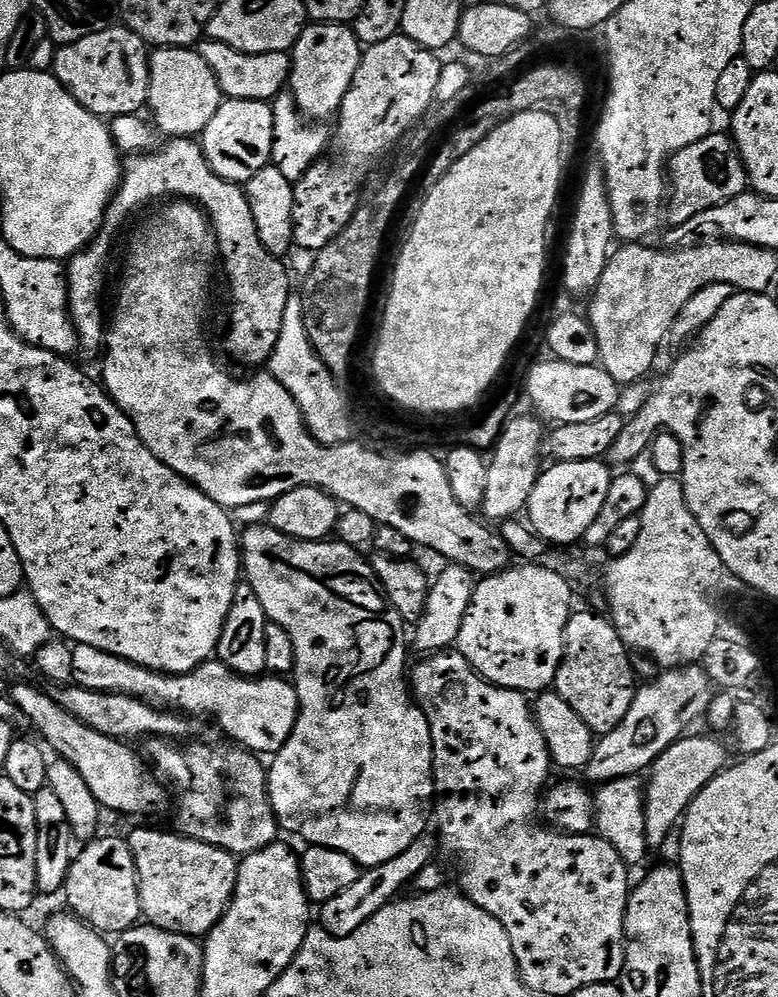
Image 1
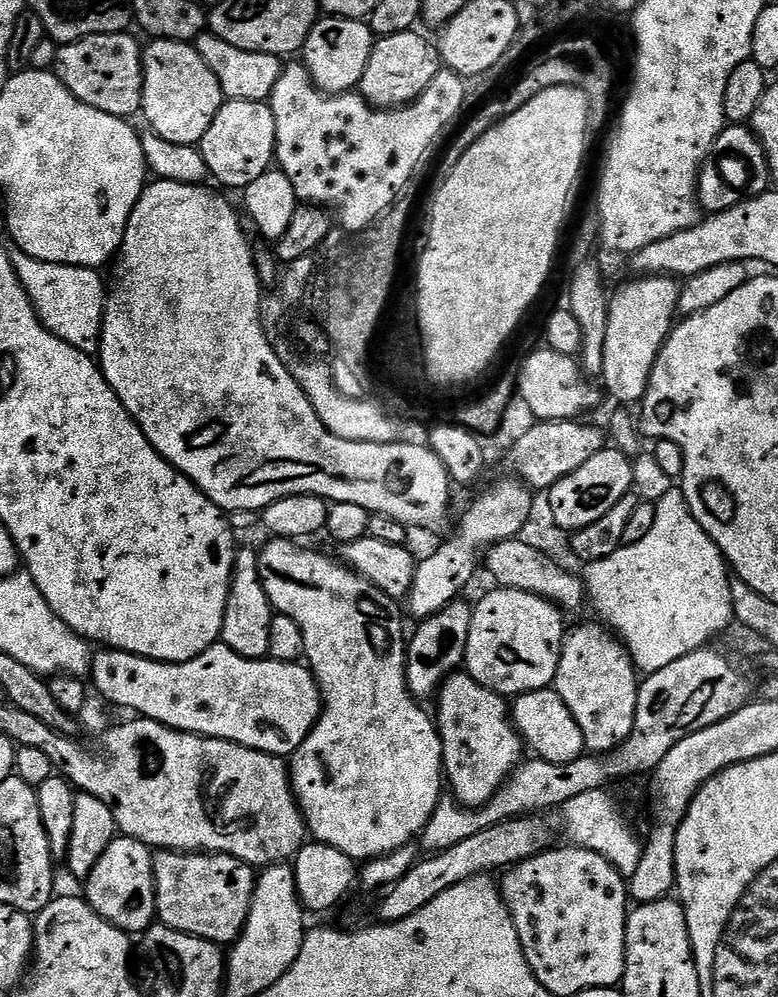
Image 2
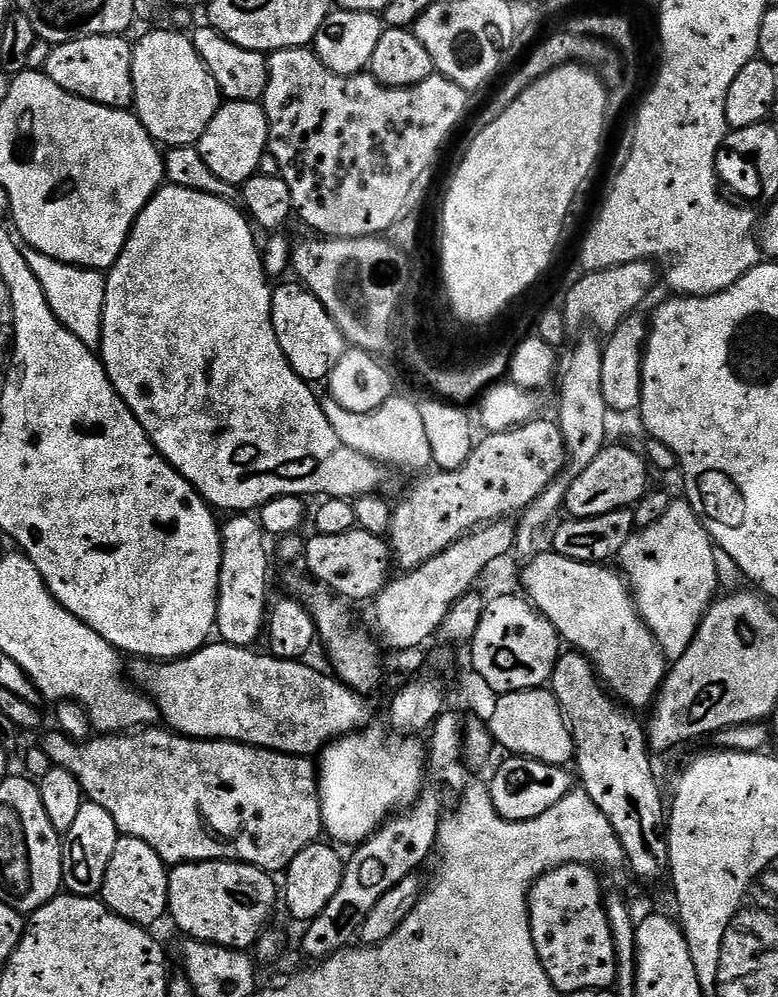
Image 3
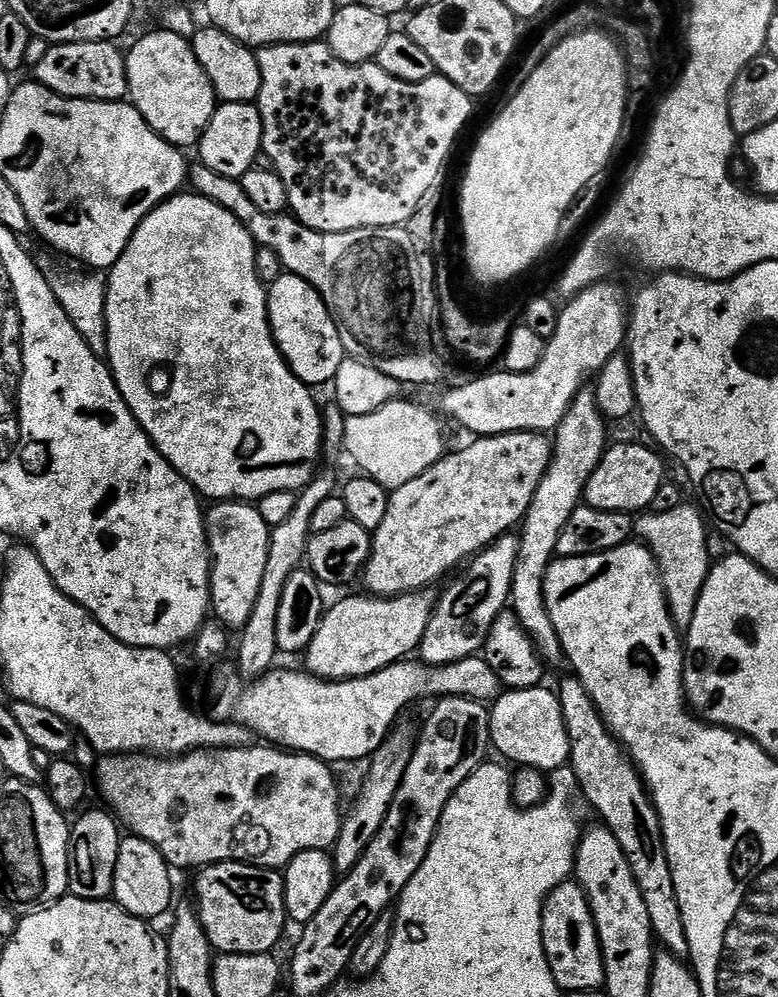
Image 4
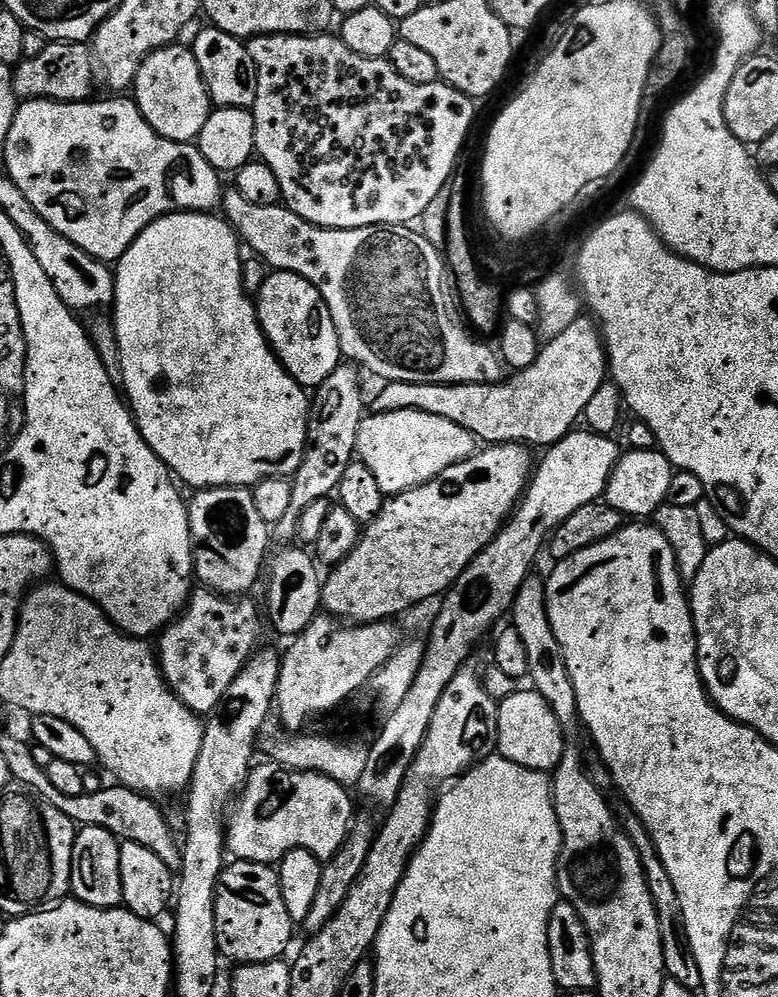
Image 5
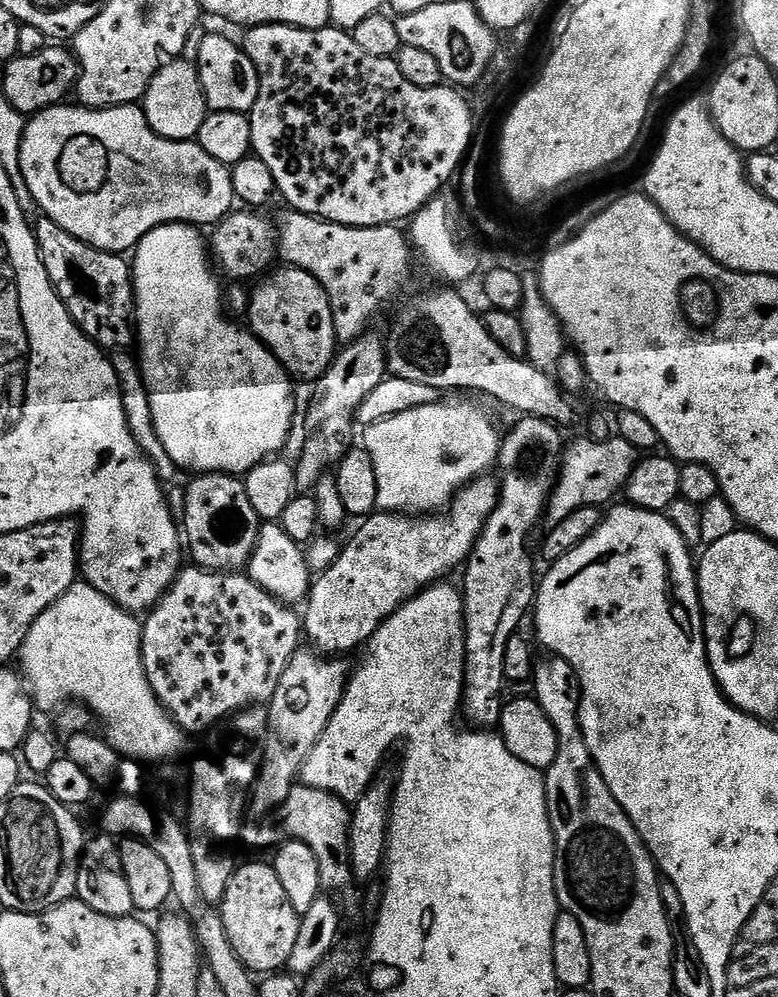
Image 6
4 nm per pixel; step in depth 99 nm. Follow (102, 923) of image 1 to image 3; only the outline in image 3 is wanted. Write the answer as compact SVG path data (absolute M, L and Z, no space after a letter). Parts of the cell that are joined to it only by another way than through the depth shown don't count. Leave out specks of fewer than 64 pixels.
M121 835L114 846L110 866L106 866L106 878L102 882L99 899L115 914L141 926L153 926L165 919L168 910L169 865L142 842L142 838Z

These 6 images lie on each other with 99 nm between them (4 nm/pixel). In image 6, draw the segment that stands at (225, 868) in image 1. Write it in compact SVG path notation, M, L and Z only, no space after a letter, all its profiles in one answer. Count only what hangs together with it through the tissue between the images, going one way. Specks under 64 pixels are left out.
M244 864L237 867L230 878L230 886L226 886L224 901L218 905L222 918L222 926L226 926L226 938L230 938L230 946L234 946L234 954L253 974L276 974L287 965L290 953L294 950L294 941L298 939L299 914L290 906L290 898L286 898L286 890L282 890L282 881L278 879L275 867L268 864Z

